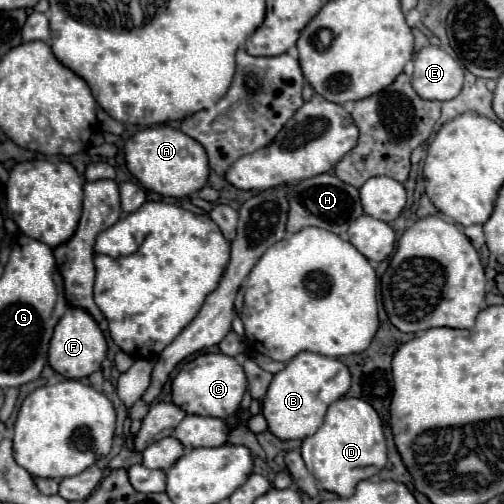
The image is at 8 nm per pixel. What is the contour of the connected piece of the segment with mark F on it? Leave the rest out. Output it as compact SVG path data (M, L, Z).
M70 307L62 315L58 325L54 327L54 335L50 339L48 361L58 373L62 373L62 375L68 373L70 379L84 379L90 373L100 369L100 363L104 361L106 351L108 351L108 345L106 345L104 333L98 327L98 323L94 321L94 317L90 317L90 313L86 313L86 309Z

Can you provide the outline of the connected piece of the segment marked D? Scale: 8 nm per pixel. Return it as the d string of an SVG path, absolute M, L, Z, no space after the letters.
M342 397L328 407L322 427L302 441L302 457L308 471L316 477L318 487L340 497L354 495L354 487L362 479L370 479L386 465L386 439L382 421L372 405L362 399Z

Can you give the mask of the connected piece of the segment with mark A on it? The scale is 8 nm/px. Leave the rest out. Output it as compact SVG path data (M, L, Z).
M168 125L148 127L138 131L124 145L126 165L142 187L160 193L164 197L188 197L200 191L208 181L208 157L198 141Z

